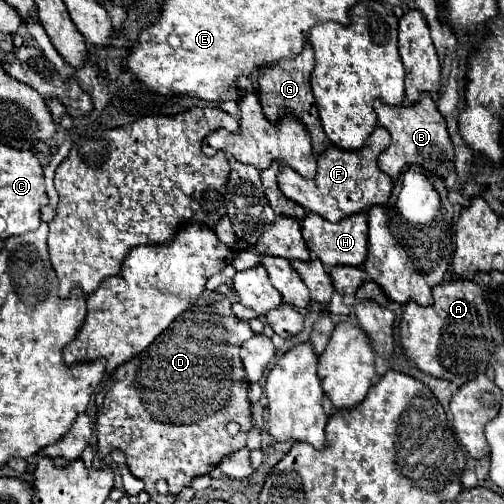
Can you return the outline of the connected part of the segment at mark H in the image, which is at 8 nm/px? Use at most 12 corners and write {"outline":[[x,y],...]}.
{"outline":[[364,212],[328,222],[302,220],[302,236],[324,266],[362,266]]}

